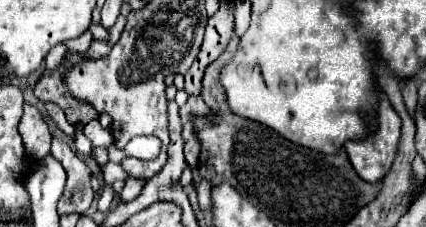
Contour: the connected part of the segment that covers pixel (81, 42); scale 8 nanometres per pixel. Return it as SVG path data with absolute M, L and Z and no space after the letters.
M85 31L81 37L77 37L77 39L71 39L71 41L67 41L65 45L67 45L67 49L71 49L71 51L75 51L75 53L79 53L79 55L85 55L85 53L89 51L89 47L91 47L91 41L93 41L91 33L89 33L89 31Z

